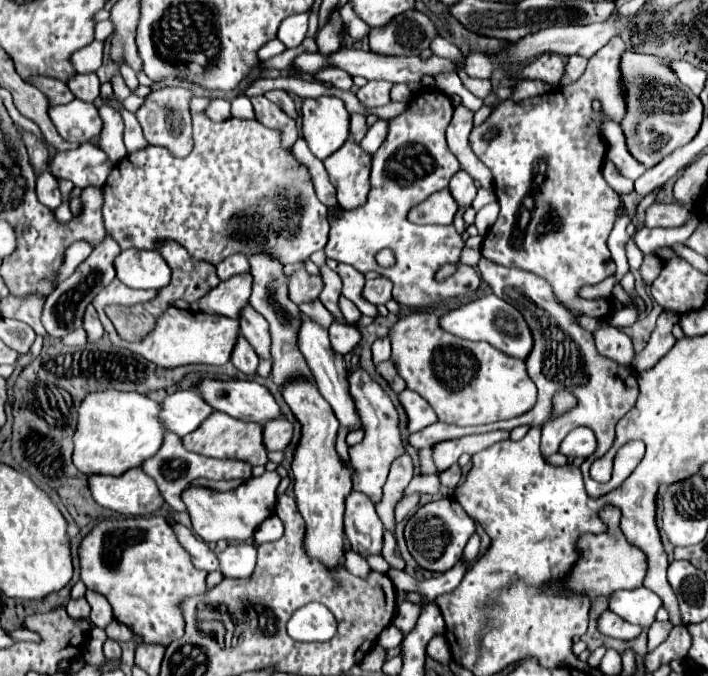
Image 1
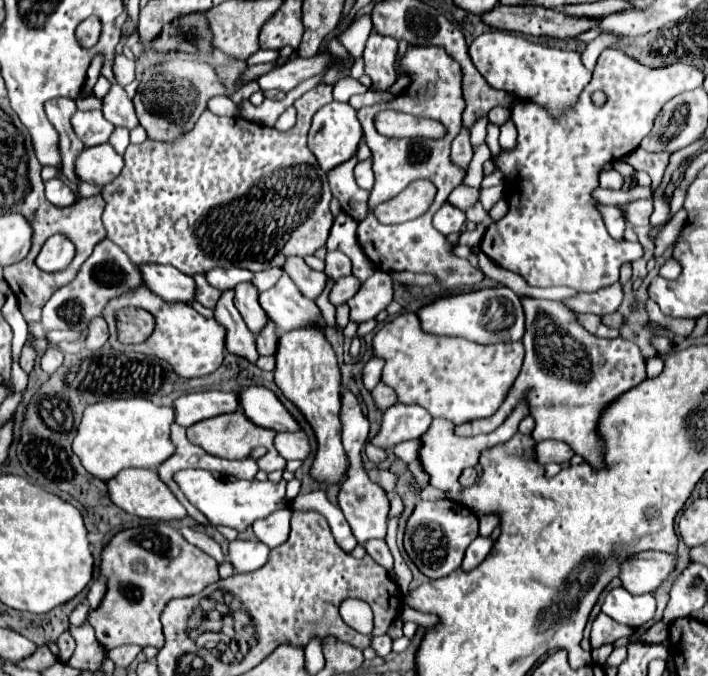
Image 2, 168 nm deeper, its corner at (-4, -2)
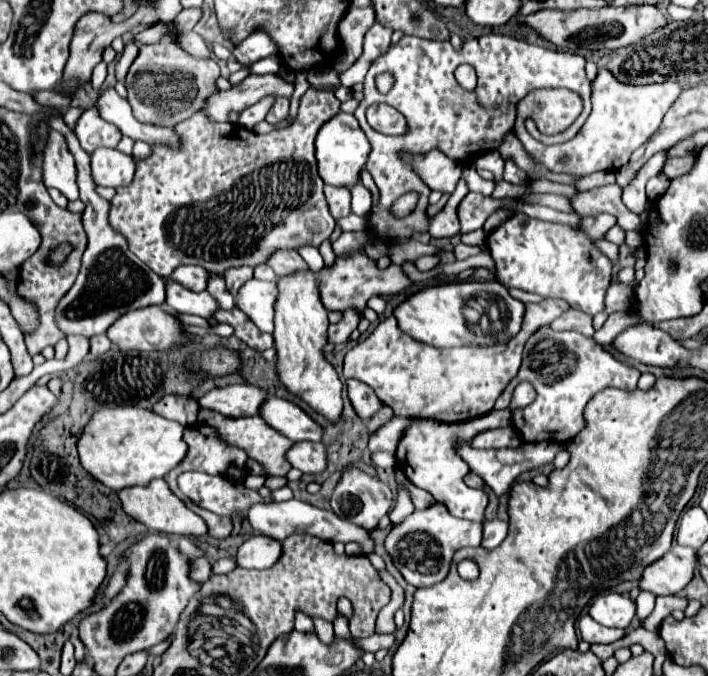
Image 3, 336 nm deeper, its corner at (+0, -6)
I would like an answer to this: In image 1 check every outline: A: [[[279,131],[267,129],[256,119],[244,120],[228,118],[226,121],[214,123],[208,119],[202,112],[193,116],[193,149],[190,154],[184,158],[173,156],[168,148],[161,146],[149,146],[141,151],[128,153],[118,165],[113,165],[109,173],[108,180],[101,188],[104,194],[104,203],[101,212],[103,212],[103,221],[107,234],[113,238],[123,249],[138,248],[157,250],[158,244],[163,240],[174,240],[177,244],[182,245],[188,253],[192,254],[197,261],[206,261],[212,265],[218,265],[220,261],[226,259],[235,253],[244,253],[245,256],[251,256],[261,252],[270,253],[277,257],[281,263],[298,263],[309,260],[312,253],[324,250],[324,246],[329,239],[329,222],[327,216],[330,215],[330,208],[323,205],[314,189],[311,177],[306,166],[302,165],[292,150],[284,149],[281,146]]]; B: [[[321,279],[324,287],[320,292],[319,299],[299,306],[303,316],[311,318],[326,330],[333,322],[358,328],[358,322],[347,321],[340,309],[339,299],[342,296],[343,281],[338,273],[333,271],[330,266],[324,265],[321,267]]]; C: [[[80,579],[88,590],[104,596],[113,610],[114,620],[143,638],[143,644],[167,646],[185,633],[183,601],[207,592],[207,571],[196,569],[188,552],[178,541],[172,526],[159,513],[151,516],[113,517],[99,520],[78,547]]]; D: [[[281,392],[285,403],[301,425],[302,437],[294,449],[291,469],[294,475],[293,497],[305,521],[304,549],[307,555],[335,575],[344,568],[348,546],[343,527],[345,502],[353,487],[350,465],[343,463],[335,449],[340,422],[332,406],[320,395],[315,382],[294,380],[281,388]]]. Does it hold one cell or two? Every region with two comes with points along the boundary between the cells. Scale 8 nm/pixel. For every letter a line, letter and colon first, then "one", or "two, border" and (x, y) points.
A: one
B: two, border (318, 300), (331, 314), (333, 321)
C: one
D: one

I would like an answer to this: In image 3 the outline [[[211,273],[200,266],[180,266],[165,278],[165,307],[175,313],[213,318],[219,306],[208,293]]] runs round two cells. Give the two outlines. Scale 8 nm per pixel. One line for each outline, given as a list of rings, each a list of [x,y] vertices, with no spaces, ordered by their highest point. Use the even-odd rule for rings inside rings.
[[[180,266],[176,268],[169,278],[175,279],[184,287],[189,287],[191,291],[207,291],[208,283],[211,282],[211,273],[200,266]]]
[[[165,278],[165,307],[175,313],[183,313],[213,318],[219,306],[216,300],[207,291],[194,292],[189,287],[184,287],[172,278]]]

